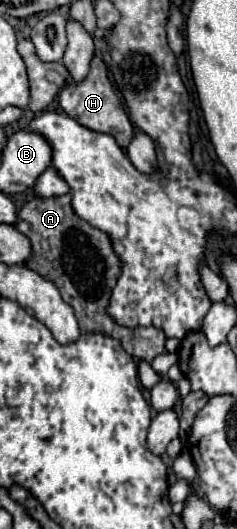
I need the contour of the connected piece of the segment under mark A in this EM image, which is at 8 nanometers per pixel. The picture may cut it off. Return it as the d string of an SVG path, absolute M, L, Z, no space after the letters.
M70 195L52 199L32 199L20 209L18 221L22 223L22 233L30 239L32 245L32 255L24 265L58 287L62 299L72 305L82 333L96 331L112 335L114 339L120 339L122 347L132 357L148 363L152 363L154 357L164 353L166 337L160 329L156 327L130 329L118 325L108 315L108 301L112 289L116 287L116 281L122 275L122 263L116 251L112 249L110 235L92 227L72 211Z

